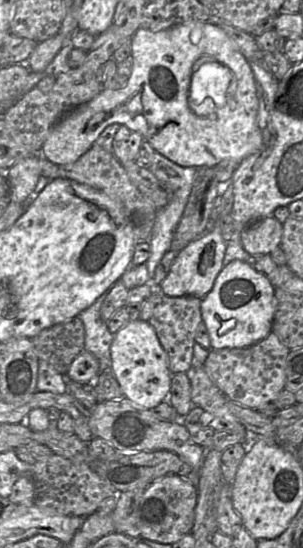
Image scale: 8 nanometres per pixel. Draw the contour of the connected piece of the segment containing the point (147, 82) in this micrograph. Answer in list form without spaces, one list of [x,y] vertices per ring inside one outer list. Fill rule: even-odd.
[[[194,21],[181,25],[174,26],[172,28],[153,32],[147,29],[140,28],[132,36],[132,53],[133,60],[132,74],[125,87],[117,90],[102,90],[96,97],[89,102],[79,106],[73,111],[64,115],[51,129],[43,147],[42,155],[56,165],[63,165],[75,162],[83,154],[85,154],[90,147],[94,144],[95,140],[99,137],[102,131],[109,125],[118,123],[121,126],[126,126],[129,129],[138,132],[143,140],[147,141],[153,149],[159,154],[165,156],[174,163],[184,167],[215,167],[223,160],[235,160],[240,163],[242,160],[255,153],[262,145],[262,134],[258,127],[257,115],[258,115],[258,97],[256,92],[256,84],[253,76],[252,69],[247,59],[239,51],[238,46],[227,36],[227,34],[220,27],[206,22]],[[203,57],[209,57],[224,66],[226,66],[232,72],[232,80],[227,90],[227,101],[223,107],[217,107],[215,102],[211,98],[206,98],[198,105],[189,103],[191,77],[193,74],[193,65],[197,60]]]

